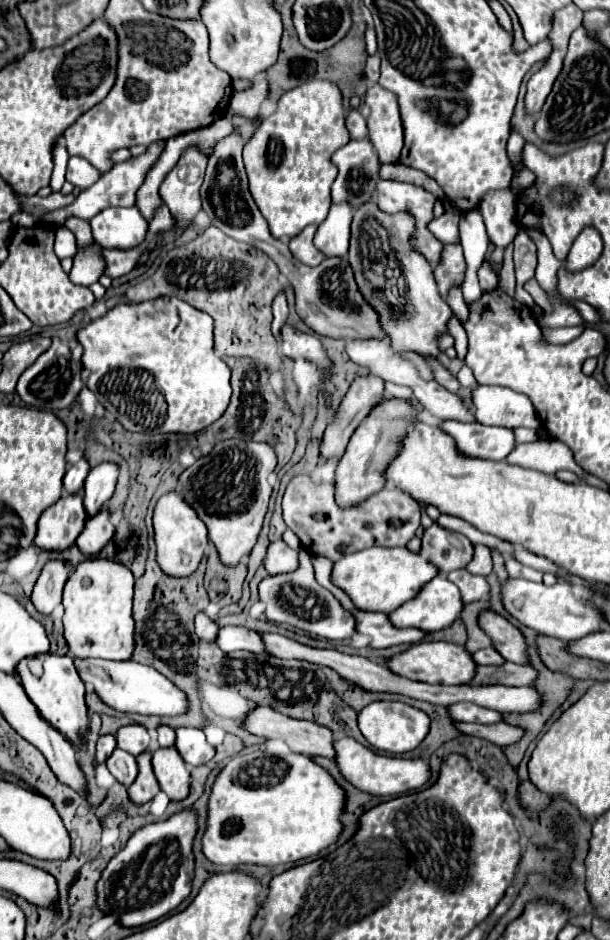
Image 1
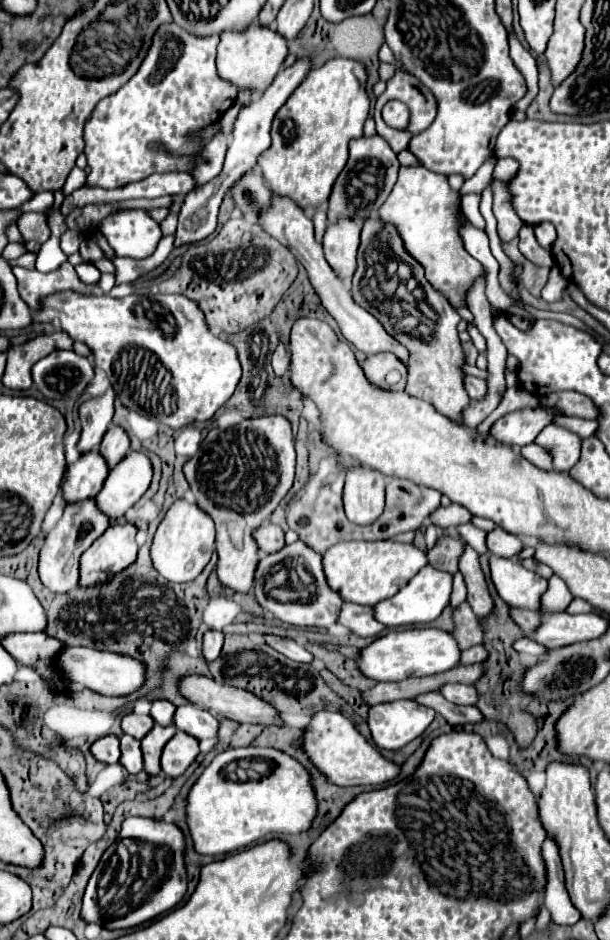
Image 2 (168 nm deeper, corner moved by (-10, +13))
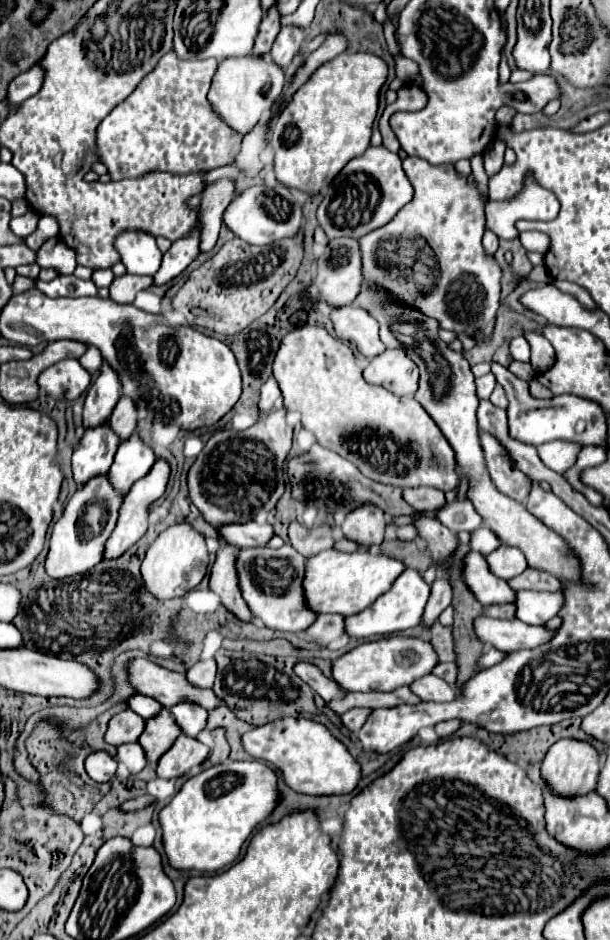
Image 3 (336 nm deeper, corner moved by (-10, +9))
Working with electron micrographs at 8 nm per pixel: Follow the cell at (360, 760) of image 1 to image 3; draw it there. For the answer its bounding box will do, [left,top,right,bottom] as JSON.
[241,719,361,795]

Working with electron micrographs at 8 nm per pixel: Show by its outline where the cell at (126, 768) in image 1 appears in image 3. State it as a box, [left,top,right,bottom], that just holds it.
[117,743,147,773]

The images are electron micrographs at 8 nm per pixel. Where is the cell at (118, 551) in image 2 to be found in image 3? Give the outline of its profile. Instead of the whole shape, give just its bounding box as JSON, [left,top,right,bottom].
[105,459,171,559]

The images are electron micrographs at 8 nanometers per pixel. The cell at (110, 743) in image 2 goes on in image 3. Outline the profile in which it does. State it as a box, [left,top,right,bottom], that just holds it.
[85,751,117,783]

